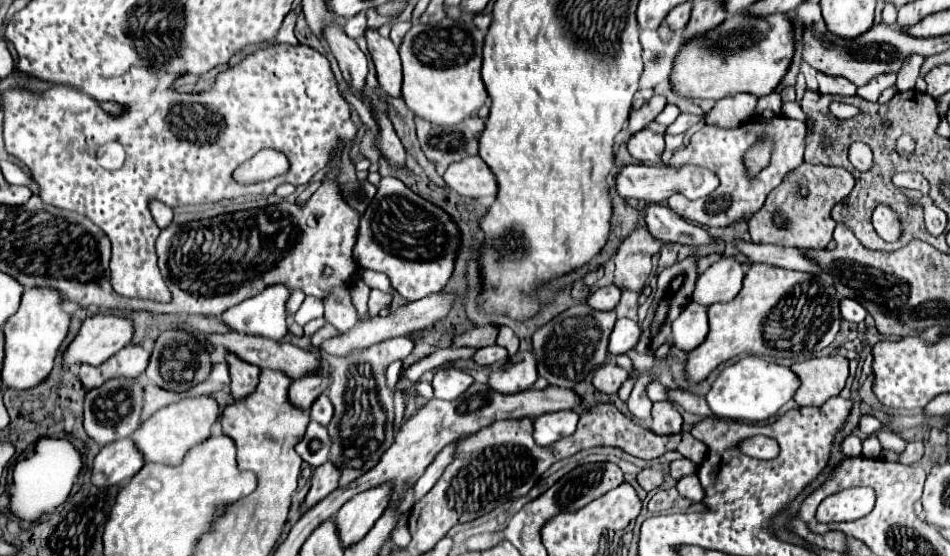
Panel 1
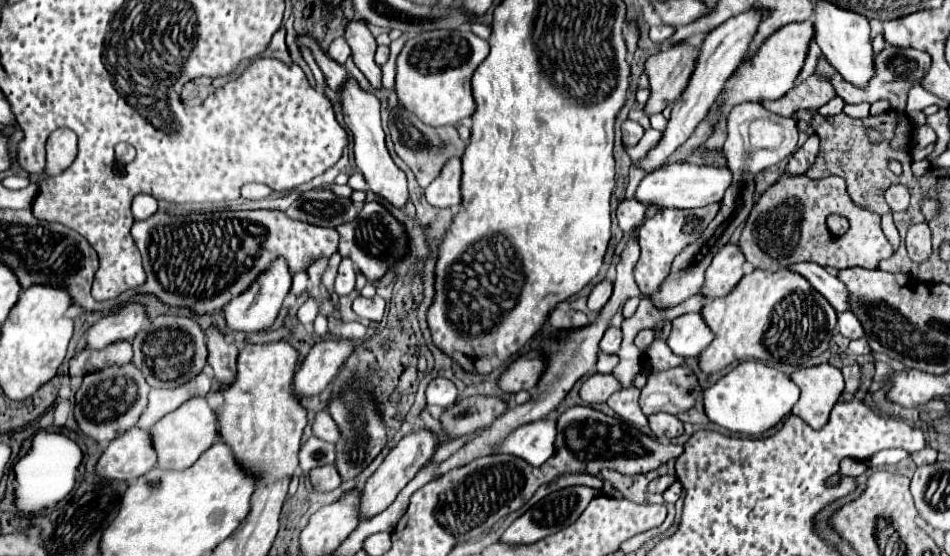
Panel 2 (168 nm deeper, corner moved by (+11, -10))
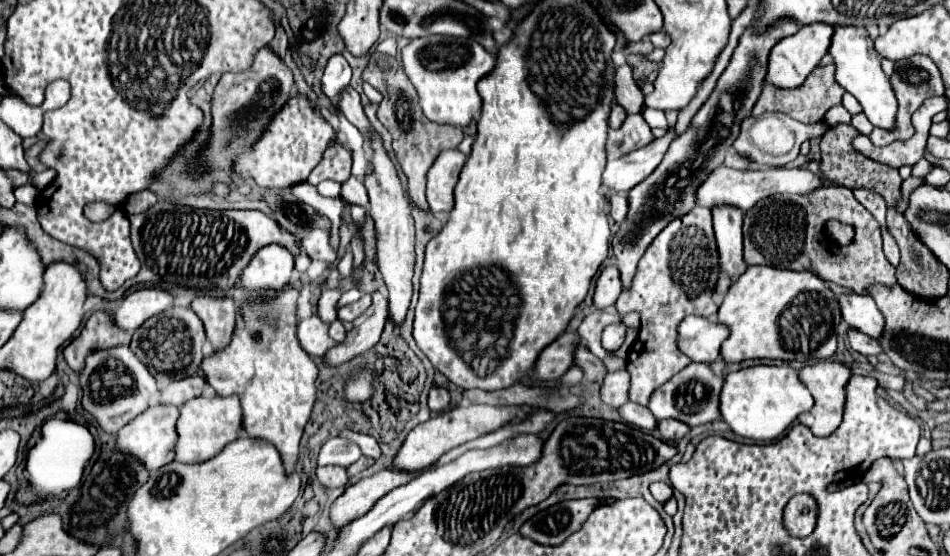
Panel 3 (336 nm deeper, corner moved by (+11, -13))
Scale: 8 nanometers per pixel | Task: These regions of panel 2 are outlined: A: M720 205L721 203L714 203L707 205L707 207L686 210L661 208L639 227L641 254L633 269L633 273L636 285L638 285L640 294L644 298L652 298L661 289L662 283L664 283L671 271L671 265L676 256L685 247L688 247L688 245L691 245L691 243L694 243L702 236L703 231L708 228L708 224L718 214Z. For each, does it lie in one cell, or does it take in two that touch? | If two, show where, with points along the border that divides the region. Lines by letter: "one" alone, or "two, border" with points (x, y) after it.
A: one

